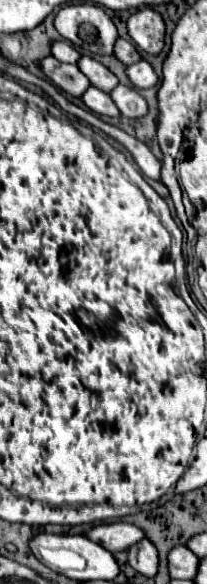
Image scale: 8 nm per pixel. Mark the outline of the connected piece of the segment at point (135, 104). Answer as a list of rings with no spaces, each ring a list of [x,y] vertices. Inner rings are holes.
[[[119,84],[111,92],[111,98],[115,100],[121,114],[127,116],[127,118],[141,118],[141,116],[147,114],[147,100],[131,86],[121,86]]]

